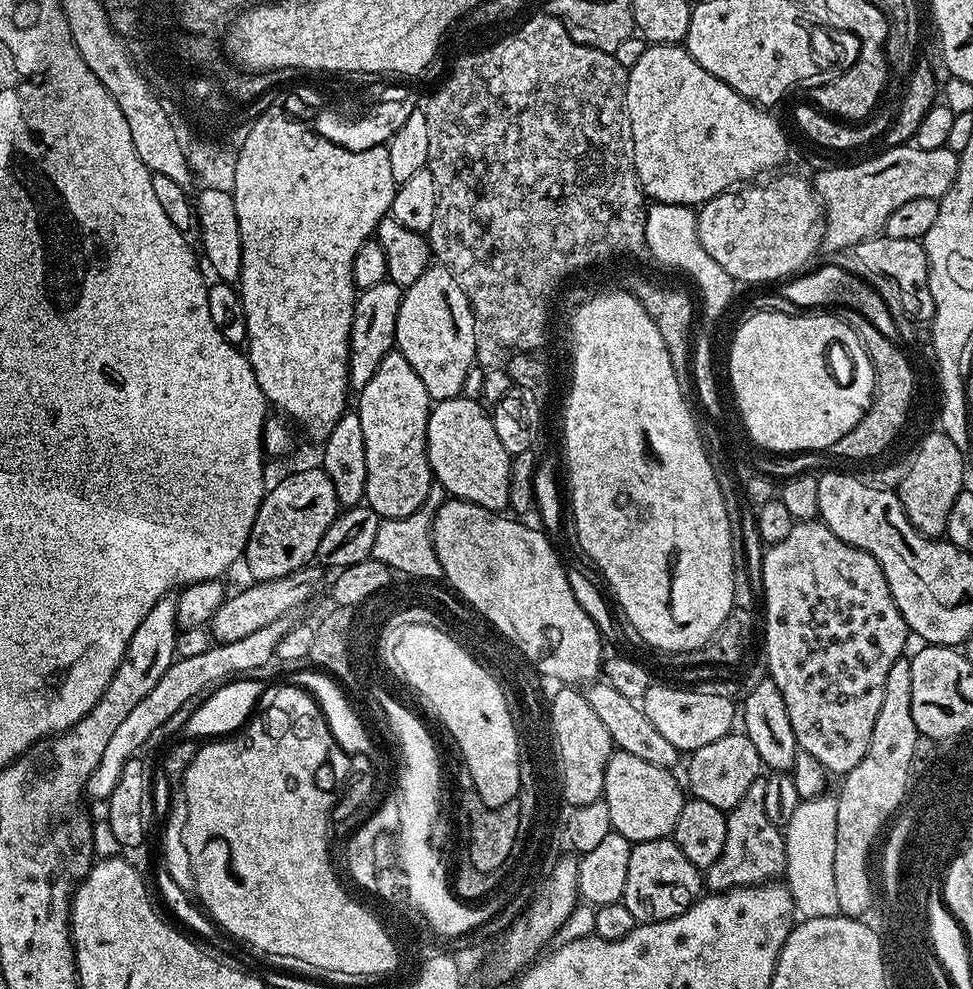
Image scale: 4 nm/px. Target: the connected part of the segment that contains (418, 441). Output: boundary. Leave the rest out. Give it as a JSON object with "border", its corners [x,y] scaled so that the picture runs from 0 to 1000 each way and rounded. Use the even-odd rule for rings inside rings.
{"border":[[[404,354],[393,362],[393,370],[376,386],[374,392],[369,393],[370,410],[368,416],[372,423],[372,443],[376,443],[376,495],[374,505],[379,514],[385,516],[394,525],[416,524],[436,513],[440,496],[446,488],[444,472],[440,466],[440,448],[438,435],[440,434],[440,418],[444,416],[446,407],[438,398],[438,390],[434,390],[434,382],[425,378],[425,370],[417,366],[417,362],[410,354]]]}

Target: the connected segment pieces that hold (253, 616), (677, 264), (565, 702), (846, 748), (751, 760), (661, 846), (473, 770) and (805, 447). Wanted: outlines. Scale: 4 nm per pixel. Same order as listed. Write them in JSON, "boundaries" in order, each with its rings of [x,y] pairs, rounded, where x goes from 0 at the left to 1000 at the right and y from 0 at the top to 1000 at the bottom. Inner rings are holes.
{"boundaries":[[[[325,572],[307,574],[304,578],[294,580],[290,584],[262,587],[257,594],[231,604],[231,607],[224,615],[216,632],[219,648],[225,651],[232,649],[243,649],[248,645],[253,645],[256,641],[261,641],[279,629],[291,626],[304,614],[316,609],[321,602],[329,595],[330,575]]],[[[669,205],[663,211],[664,253],[687,271],[697,271],[709,279],[717,291],[725,315],[732,322],[742,319],[749,309],[756,284],[721,252],[716,239],[715,214],[708,208],[695,205]]],[[[576,694],[567,704],[565,721],[571,726],[572,744],[580,755],[581,793],[585,809],[596,815],[618,808],[623,791],[623,775],[627,770],[631,753],[619,726],[610,722],[603,703],[592,694]]],[[[842,525],[824,526],[815,529],[812,540],[808,540],[808,544],[804,544],[804,548],[788,551],[786,558],[789,559],[785,562],[785,571],[782,572],[781,578],[785,581],[785,663],[789,666],[788,683],[800,694],[800,698],[804,702],[804,710],[808,710],[808,722],[812,722],[812,734],[816,734],[819,757],[828,759],[834,765],[839,766],[844,771],[848,782],[855,783],[855,781],[860,781],[860,786],[866,787],[871,785],[874,779],[878,779],[878,775],[882,775],[882,770],[886,770],[886,766],[894,754],[894,742],[898,742],[898,730],[902,726],[902,718],[906,718],[906,702],[911,702],[911,685],[915,681],[915,673],[919,673],[919,669],[930,662],[929,654],[932,653],[933,647],[935,648],[933,634],[919,609],[919,605],[915,601],[915,593],[911,588],[911,580],[906,580],[906,572],[902,572],[900,565],[894,560],[890,560],[890,556],[882,556],[878,552],[865,548],[865,544],[861,544],[861,540],[857,540],[857,536],[853,536]]],[[[763,738],[750,739],[735,750],[729,750],[726,754],[713,758],[706,768],[706,800],[716,809],[730,811],[730,815],[738,815],[738,819],[742,819],[745,823],[754,815],[758,815],[758,811],[763,811],[767,799],[771,799],[771,794],[783,785],[779,757]]],[[[682,846],[655,850],[649,859],[643,900],[638,913],[655,933],[684,931],[703,923],[713,914],[720,905],[723,894],[720,881],[705,868],[694,848]]],[[[432,630],[412,636],[402,666],[407,667],[416,690],[444,715],[453,734],[465,743],[495,811],[502,817],[527,812],[534,799],[532,742],[511,685],[467,645]]],[[[777,315],[774,320],[769,320],[756,332],[756,337],[752,340],[752,353],[748,356],[748,380],[752,383],[752,394],[750,394],[751,403],[754,405],[755,416],[758,418],[760,428],[764,436],[769,436],[769,441],[781,453],[786,453],[785,457],[789,459],[817,459],[828,457],[846,458],[858,454],[861,443],[869,443],[882,427],[892,418],[892,412],[896,410],[896,400],[892,392],[900,392],[900,370],[897,361],[888,353],[888,348],[884,345],[884,340],[867,324],[862,324],[859,317],[818,317],[822,320],[813,320],[810,315]],[[856,350],[862,350],[866,355],[873,356],[876,364],[880,364],[880,392],[876,396],[867,396],[867,392],[859,392],[853,383],[853,374],[851,373],[851,357]]]]}

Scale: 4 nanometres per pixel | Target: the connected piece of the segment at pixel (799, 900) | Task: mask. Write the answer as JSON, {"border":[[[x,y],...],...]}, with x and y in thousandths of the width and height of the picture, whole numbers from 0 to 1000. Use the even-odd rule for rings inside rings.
{"border":[[[855,803],[823,808],[816,825],[804,837],[808,855],[805,889],[814,905],[815,919],[825,929],[857,926],[863,922],[861,900],[857,897],[857,855],[860,839],[861,815],[859,805]]]}

